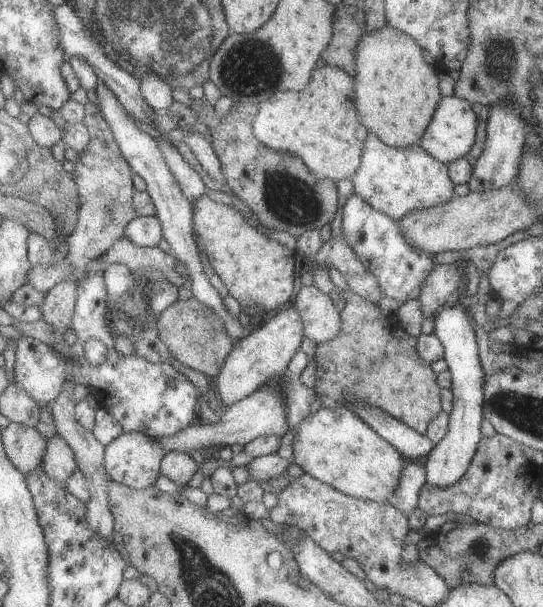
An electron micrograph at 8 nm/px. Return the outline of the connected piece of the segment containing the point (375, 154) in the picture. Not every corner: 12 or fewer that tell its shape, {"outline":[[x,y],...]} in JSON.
{"outline":[[373,132],[353,193],[394,220],[457,197],[448,164]]}

